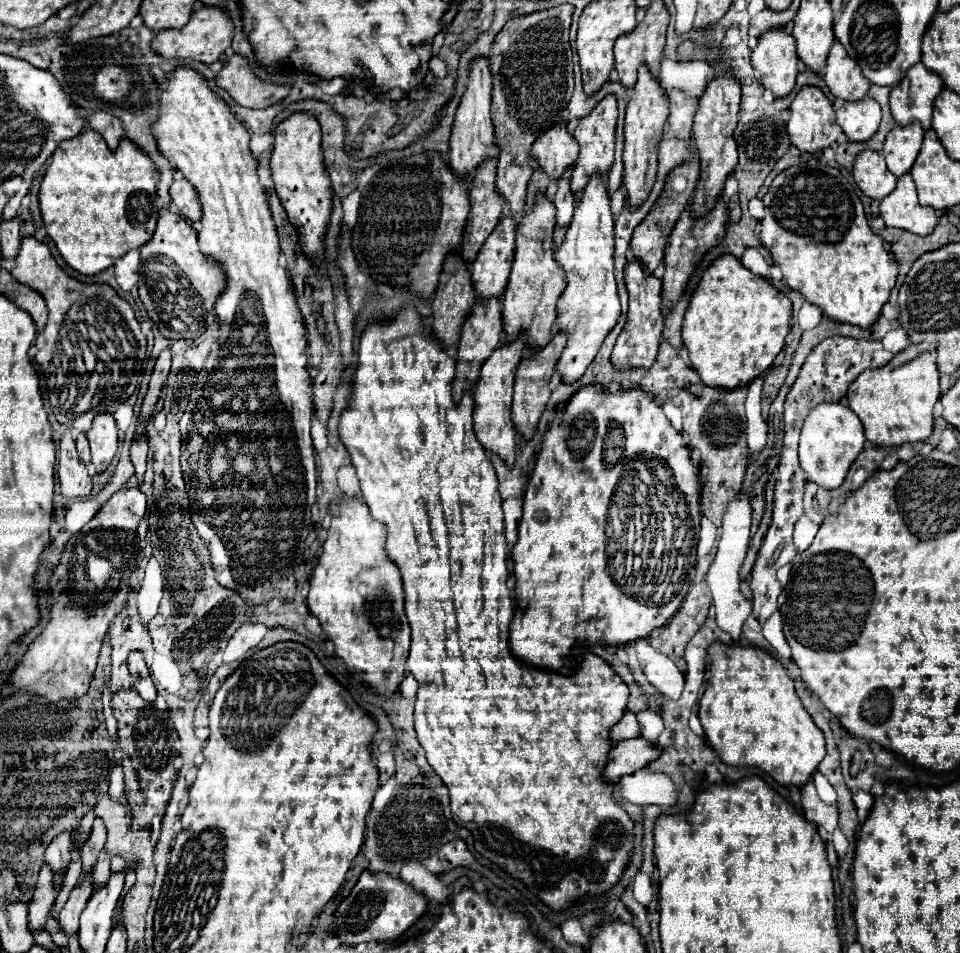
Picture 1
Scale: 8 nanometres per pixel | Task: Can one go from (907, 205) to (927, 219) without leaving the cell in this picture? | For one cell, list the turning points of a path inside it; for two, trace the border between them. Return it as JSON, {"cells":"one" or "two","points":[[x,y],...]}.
{"cells":"one","points":[[916,217]]}

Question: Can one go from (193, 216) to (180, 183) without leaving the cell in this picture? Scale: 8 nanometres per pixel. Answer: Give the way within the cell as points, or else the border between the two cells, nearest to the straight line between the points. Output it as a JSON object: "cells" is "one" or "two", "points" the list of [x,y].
{"cells":"one","points":[[186,189]]}

